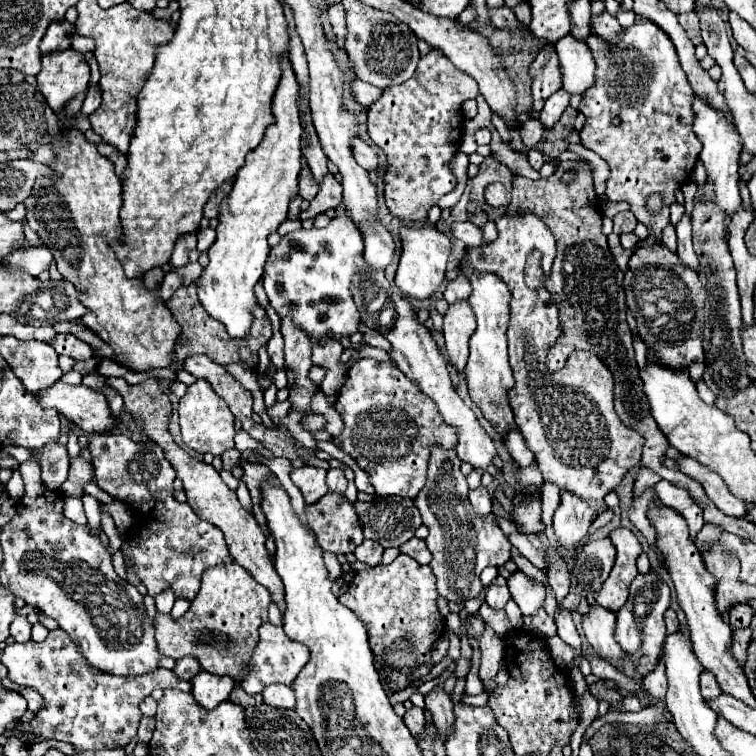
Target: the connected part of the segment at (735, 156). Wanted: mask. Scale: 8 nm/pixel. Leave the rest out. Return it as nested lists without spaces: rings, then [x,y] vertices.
[[[695,99],[695,123],[693,131],[703,143],[703,151],[699,159],[703,161],[707,169],[707,177],[715,191],[715,205],[725,213],[725,227],[731,221],[731,215],[739,211],[741,197],[739,197],[739,155],[741,155],[741,141],[737,141],[737,131],[733,125],[725,125],[723,113],[717,113],[717,109],[709,109],[709,105],[703,105],[701,99]]]

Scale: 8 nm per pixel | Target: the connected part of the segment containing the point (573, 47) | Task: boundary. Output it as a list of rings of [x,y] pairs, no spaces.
[[[565,35],[555,43],[555,51],[561,63],[563,89],[569,95],[583,95],[595,83],[595,61],[589,53],[587,43],[573,41],[573,37]]]

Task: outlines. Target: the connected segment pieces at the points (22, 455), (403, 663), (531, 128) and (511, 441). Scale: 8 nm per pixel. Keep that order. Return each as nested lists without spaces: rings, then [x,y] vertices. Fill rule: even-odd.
[[[5,446],[1,447],[1,450],[7,451],[9,455],[14,457],[18,462],[22,463],[26,460],[34,460],[36,461],[36,457],[32,454],[31,450],[24,447],[16,447],[16,446]]]
[[[399,555],[391,565],[359,571],[349,589],[339,597],[339,603],[357,613],[367,627],[369,645],[383,665],[385,681],[391,691],[403,691],[427,677],[433,669],[431,649],[445,629],[445,619],[437,611],[437,597],[431,567],[419,565],[407,555]]]
[[[529,119],[527,123],[523,123],[523,125],[519,127],[519,133],[521,133],[523,143],[525,143],[527,147],[533,147],[533,145],[543,137],[545,127],[543,127],[543,123],[541,123],[539,119]]]
[[[513,429],[508,433],[507,438],[504,439],[504,446],[521,467],[529,467],[535,461],[534,453],[527,448],[518,429]]]

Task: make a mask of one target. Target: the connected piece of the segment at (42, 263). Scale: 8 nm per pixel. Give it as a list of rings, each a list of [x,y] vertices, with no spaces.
[[[25,243],[25,247],[27,247],[25,253],[13,253],[13,257],[5,257],[5,263],[9,263],[9,265],[21,265],[21,269],[25,269],[27,273],[31,273],[31,275],[37,277],[53,261],[51,251],[45,245],[33,247],[33,245]]]

